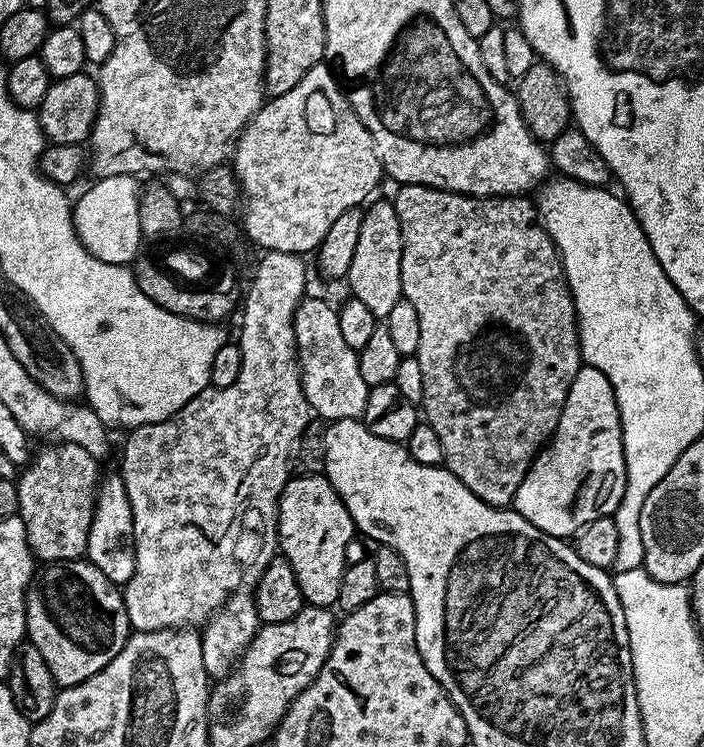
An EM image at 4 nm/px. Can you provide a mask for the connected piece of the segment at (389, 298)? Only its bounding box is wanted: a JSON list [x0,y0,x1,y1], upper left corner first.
[346,199,404,318]

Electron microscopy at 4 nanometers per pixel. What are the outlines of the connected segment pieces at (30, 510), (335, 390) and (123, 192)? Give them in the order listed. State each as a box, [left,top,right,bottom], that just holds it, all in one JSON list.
[[16,443,102,561],[292,298,370,422],[72,176,142,266]]

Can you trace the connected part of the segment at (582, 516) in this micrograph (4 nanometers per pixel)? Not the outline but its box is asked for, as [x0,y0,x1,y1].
[511,365,627,538]

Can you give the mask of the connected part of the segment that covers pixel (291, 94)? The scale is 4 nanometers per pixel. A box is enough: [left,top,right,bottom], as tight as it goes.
[230,62,382,253]

